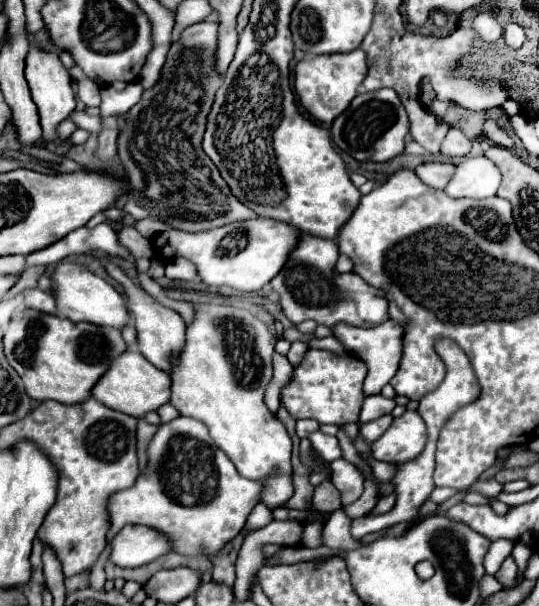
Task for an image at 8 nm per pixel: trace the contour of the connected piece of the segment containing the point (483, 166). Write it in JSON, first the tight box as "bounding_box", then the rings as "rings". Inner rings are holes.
{"bounding_box":[444,155,502,199],"rings":[[[482,155],[482,157],[464,159],[456,167],[456,173],[444,191],[450,197],[484,199],[496,195],[500,183],[502,183],[500,169]]]}

